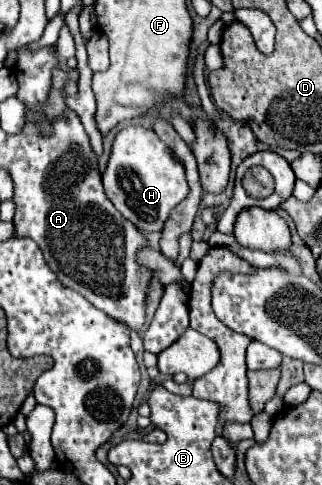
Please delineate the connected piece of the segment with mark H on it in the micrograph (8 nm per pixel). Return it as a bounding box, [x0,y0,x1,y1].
[102,126,188,232]

